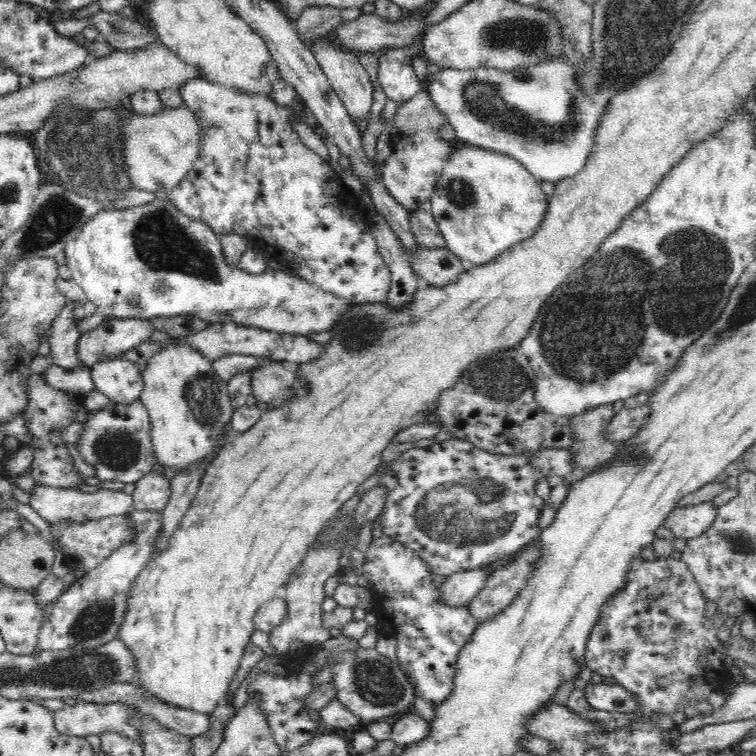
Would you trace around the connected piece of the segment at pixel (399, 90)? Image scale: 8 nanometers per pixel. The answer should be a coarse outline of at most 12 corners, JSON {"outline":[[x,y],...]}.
{"outline":[[412,50],[378,56],[378,79],[388,99],[401,105],[424,88]]}

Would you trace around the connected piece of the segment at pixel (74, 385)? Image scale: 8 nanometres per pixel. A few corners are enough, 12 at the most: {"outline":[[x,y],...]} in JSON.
{"outline":[[51,364],[44,381],[85,396],[94,390],[91,367],[66,370]]}

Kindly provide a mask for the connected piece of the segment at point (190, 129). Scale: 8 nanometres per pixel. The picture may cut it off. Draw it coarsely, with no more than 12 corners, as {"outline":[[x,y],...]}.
{"outline":[[186,107],[128,113],[126,177],[171,191],[198,160],[203,130]]}

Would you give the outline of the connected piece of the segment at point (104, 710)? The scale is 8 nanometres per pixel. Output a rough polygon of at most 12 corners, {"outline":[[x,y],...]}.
{"outline":[[78,702],[52,713],[60,734],[100,737],[113,730],[139,742],[132,705]]}

